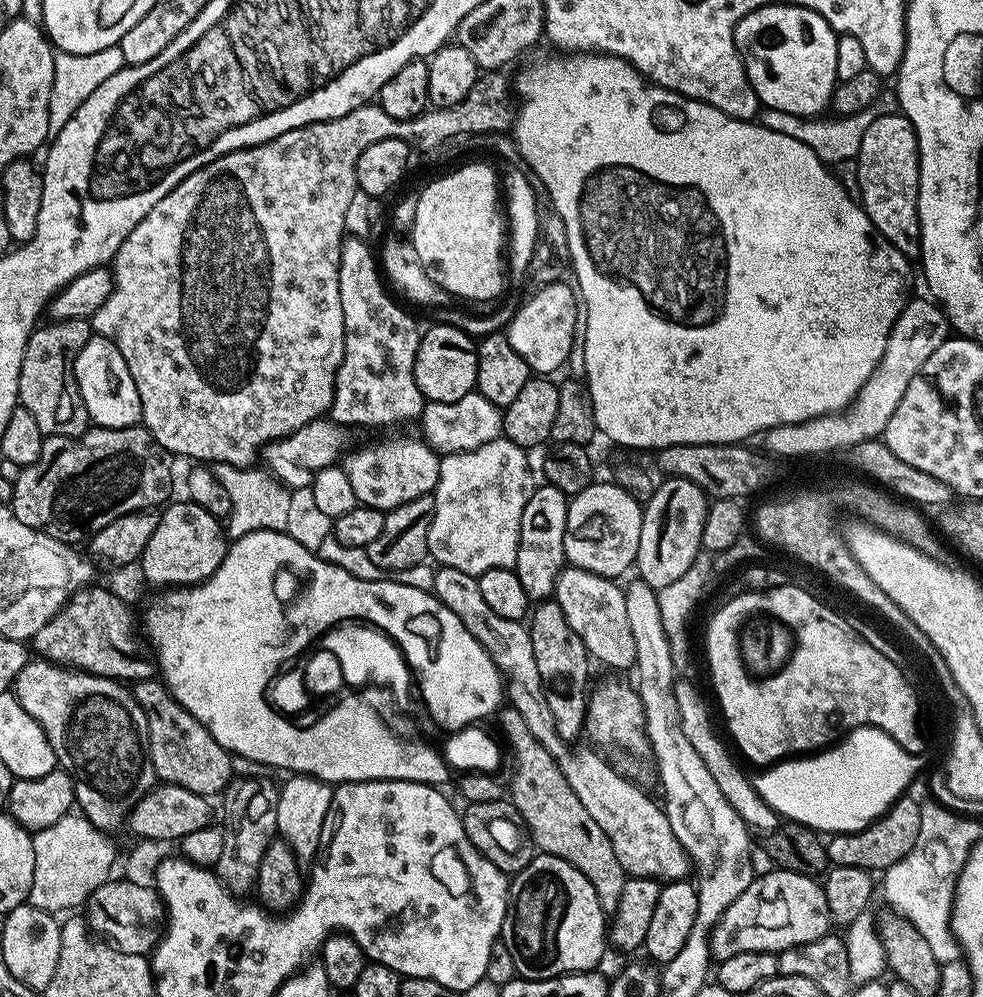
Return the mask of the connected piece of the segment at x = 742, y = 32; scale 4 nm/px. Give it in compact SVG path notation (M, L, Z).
M769 2L764 8L754 10L742 18L736 27L736 48L740 51L748 81L765 109L773 108L776 112L785 112L788 116L819 117L825 107L832 103L832 93L836 91L837 78L835 60L838 58L836 37L838 33L829 26L814 10L799 8L791 2L776 4Z

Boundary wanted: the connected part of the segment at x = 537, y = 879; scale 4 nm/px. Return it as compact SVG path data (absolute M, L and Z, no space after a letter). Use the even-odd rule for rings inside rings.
M536 854L523 870L511 877L502 940L514 958L517 977L525 980L549 980L555 976L599 969L600 959L604 956L604 944L606 948L605 928L606 913L598 902L598 894L594 894L592 882L574 866L570 866L570 862Z

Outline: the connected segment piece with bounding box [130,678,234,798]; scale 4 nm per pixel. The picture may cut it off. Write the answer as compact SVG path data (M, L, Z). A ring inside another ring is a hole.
M155 679L137 680L130 691L146 725L146 751L157 781L194 790L199 796L219 797L229 787L231 780L228 779L234 776L233 757L216 741L214 734L210 734L198 718L191 716L159 679Z

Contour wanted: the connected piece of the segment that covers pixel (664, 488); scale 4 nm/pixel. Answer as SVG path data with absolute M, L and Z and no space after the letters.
M673 476L657 483L656 493L652 495L650 502L643 505L642 508L644 514L642 518L642 538L638 538L638 554L634 565L635 571L640 571L637 572L639 579L659 590L677 581L682 574L686 573L686 570L689 570L695 556L702 549L702 526L706 522L709 503L710 500L706 493L697 484L686 478Z

